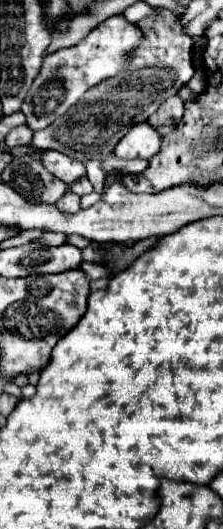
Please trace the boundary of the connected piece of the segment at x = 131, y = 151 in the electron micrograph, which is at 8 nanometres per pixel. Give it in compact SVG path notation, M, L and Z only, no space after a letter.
M146 122L136 124L114 148L114 156L120 160L148 160L160 150L160 134Z

